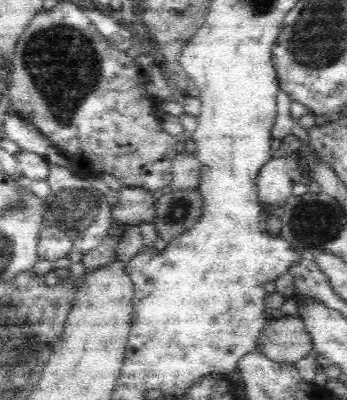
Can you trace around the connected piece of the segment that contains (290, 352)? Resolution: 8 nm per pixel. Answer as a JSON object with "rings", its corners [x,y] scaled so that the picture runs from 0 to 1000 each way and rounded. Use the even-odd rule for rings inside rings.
{"rings":[[[865,788],[778,795],[758,815],[738,873],[798,908],[847,910],[885,893],[899,848]]]}

